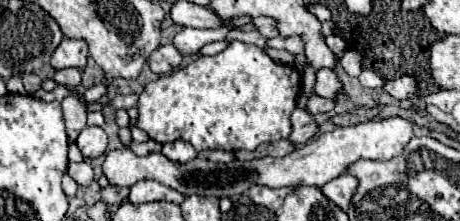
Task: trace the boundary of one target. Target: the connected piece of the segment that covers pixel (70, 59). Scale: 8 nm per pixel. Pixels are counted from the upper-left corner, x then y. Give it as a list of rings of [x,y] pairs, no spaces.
[[[64,38],[60,46],[54,50],[50,64],[54,66],[54,70],[62,70],[70,66],[82,70],[86,66],[86,58],[88,58],[88,46],[84,40]]]

